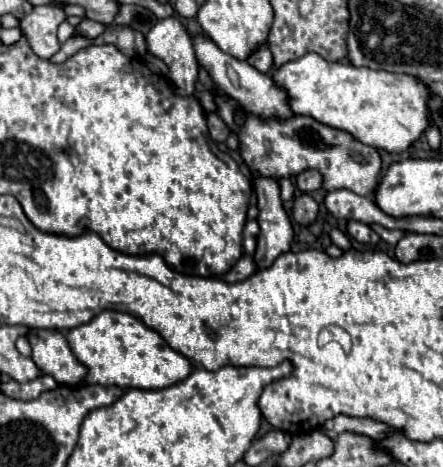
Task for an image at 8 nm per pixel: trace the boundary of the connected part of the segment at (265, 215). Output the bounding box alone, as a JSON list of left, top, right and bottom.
[250,180,294,270]

